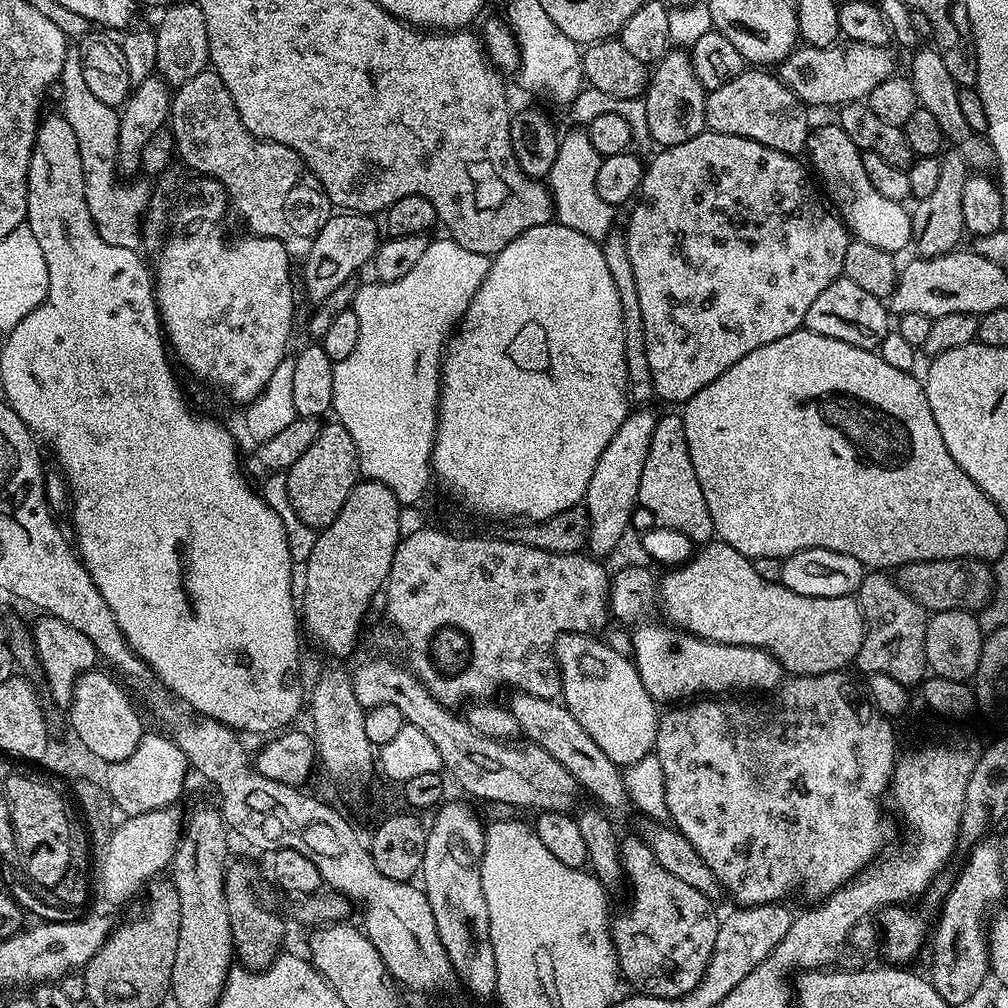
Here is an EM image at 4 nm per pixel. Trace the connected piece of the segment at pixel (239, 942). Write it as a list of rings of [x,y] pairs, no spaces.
[[[233,859],[224,869],[226,910],[230,910],[230,934],[234,956],[243,967],[251,972],[262,972],[269,968],[281,955],[284,944],[284,920],[268,909],[268,904],[259,896],[260,872],[244,860]]]

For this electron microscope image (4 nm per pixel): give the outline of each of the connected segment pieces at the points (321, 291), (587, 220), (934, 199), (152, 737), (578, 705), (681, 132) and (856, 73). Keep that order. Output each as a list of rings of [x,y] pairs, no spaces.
[[[341,211],[333,214],[318,230],[318,238],[314,238],[314,246],[310,246],[308,255],[303,257],[304,264],[304,292],[312,299],[311,303],[317,305],[324,298],[329,297],[342,283],[351,276],[357,275],[364,263],[375,257],[376,249],[382,243],[382,228],[376,224],[371,215],[362,212]]]
[[[580,126],[563,133],[554,166],[546,177],[557,223],[569,226],[597,242],[602,242],[613,229],[616,212],[613,205],[602,201],[598,195],[597,176],[602,160],[603,157],[590,143],[587,129]]]
[[[956,146],[949,147],[939,157],[939,161],[938,187],[928,197],[915,201],[911,209],[911,247],[916,248],[915,255],[920,258],[957,251],[961,247],[960,239],[965,239],[966,236],[962,222],[962,186],[970,175],[968,163],[966,158],[962,158],[960,149]]]
[[[149,731],[140,739],[138,746],[130,758],[126,758],[122,762],[111,765],[106,781],[106,789],[112,800],[123,811],[130,811],[135,814],[146,814],[150,810],[158,810],[159,808],[173,807],[174,800],[172,796],[176,796],[184,788],[184,779],[190,776],[190,765],[186,754],[182,750],[178,750],[176,743],[167,735],[159,736],[158,733]]]
[[[564,632],[560,635],[555,642],[554,654],[560,670],[560,696],[564,706],[611,761],[625,768],[655,749],[660,712],[656,710],[657,703],[642,685],[636,665],[629,657],[616,653],[603,639],[582,632]]]
[[[669,50],[665,56],[656,61],[642,97],[644,124],[648,127],[653,142],[660,148],[690,142],[690,138],[694,138],[706,128],[704,122],[708,101],[706,90],[702,82],[698,82],[698,74],[694,74],[691,55],[687,51],[676,51]]]
[[[844,40],[829,48],[797,46],[779,65],[778,75],[790,91],[805,105],[836,104],[864,100],[886,78],[897,75],[896,56],[888,46],[870,46],[866,42]]]

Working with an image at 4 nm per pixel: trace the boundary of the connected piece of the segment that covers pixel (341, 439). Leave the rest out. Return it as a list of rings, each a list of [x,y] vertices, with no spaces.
[[[338,422],[325,423],[314,442],[291,468],[287,469],[289,480],[290,503],[298,518],[308,527],[323,530],[338,518],[342,502],[350,498],[350,490],[361,479],[358,450],[354,438]]]

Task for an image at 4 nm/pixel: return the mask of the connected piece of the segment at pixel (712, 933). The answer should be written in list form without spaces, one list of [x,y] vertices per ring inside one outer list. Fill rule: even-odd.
[[[632,834],[619,841],[620,861],[624,867],[627,891],[632,891],[632,905],[611,921],[612,945],[616,947],[616,963],[618,971],[625,981],[633,984],[637,993],[646,996],[665,996],[680,998],[685,996],[702,978],[706,966],[712,960],[714,942],[718,938],[720,920],[714,909],[713,901],[707,900],[694,886],[682,882],[682,878],[674,878],[670,870],[666,870],[654,858],[652,851],[643,840]]]

